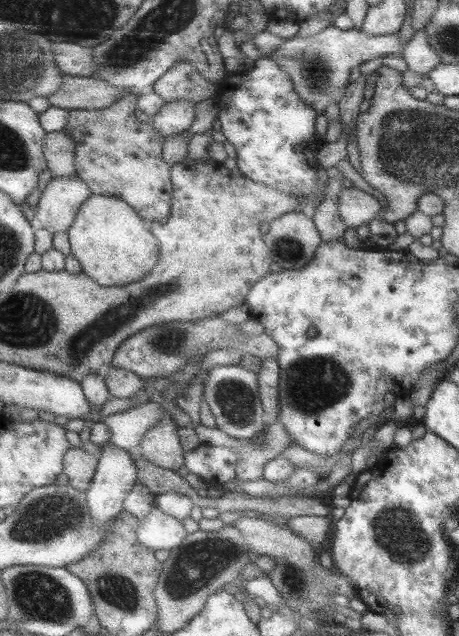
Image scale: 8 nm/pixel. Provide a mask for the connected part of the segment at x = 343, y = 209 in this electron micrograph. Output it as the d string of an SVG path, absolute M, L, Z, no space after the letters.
M355 187L344 188L337 198L337 212L341 220L350 228L368 225L379 216L381 204L379 200L367 192Z

